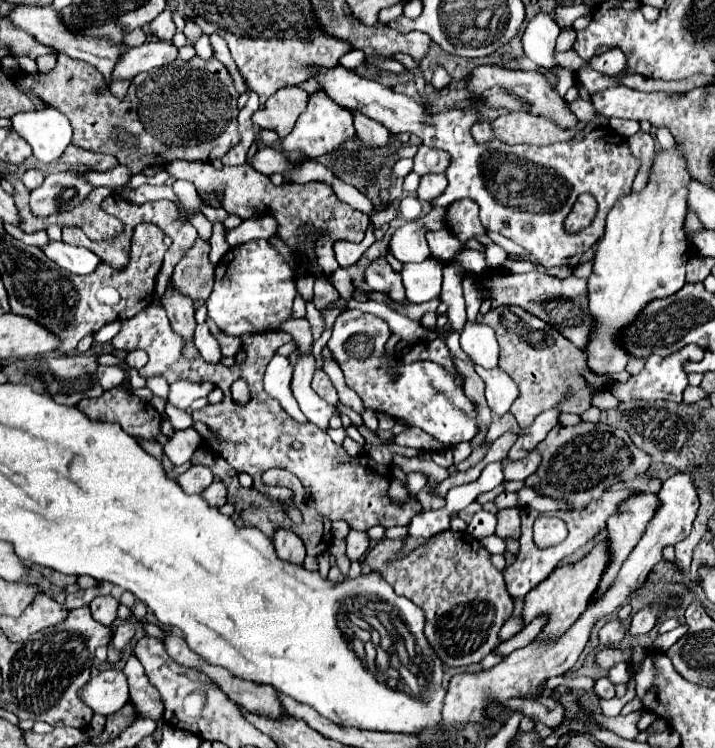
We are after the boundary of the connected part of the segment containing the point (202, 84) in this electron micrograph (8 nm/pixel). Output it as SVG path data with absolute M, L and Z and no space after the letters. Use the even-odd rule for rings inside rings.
M59 55L57 67L49 71L47 75L39 75L37 81L33 81L25 71L19 71L13 79L15 83L29 87L49 107L55 107L67 115L73 127L73 145L79 145L89 151L115 155L117 161L131 171L131 175L137 175L147 165L167 165L175 159L185 159L185 161L209 161L211 159L213 161L217 157L223 157L239 141L239 133L237 133L239 93L235 91L227 69L219 61L201 61L201 59L173 61L165 67L141 73L133 77L129 93L123 101L115 99L109 91L105 91L103 95L95 95L95 89L101 87L103 75L93 65L79 61L79 59L71 59L67 55ZM121 129L127 131L131 137L135 137L137 141L135 147L129 149L119 143L117 131Z

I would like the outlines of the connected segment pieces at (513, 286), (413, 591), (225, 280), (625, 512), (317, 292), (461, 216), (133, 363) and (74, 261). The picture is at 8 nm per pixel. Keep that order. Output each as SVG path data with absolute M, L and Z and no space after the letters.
M487 269L479 275L475 275L475 287L481 295L481 299L491 299L491 309L497 305L517 305L529 311L531 315L539 317L541 321L549 323L561 335L565 335L575 347L585 347L591 315L587 311L587 281L577 279L569 275L567 279L551 277L551 275L539 275L539 273L511 273L501 269Z
M441 531L441 535L433 535L429 543L415 547L409 555L399 557L401 547L405 545L405 539L381 539L377 545L367 553L367 557L361 561L361 565L371 567L371 571L379 573L397 595L403 595L411 599L417 607L425 613L425 637L429 639L429 645L433 645L433 651L447 667L467 667L473 663L479 663L485 655L489 655L499 639L497 633L501 625L511 617L513 613L513 599L505 589L503 575L497 571L491 561L489 553L481 547L477 539L473 539L467 533L459 531Z
M253 239L253 241L247 241L243 245L231 247L223 255L223 259L217 263L215 285L213 285L213 293L207 299L207 311L209 311L209 317L215 321L215 325L223 333L233 335L233 337L239 337L243 333L259 333L259 331L267 331L267 329L283 329L283 325L287 323L287 333L293 335L293 339L299 343L301 353L307 355L311 351L311 345L313 345L313 333L311 333L311 325L307 319L291 317L293 299L295 299L295 283L293 283L293 273L291 273L289 265L267 243L267 239Z
M641 493L641 495L635 495L633 499L625 501L619 511L609 517L607 521L607 547L609 547L609 567L605 567L605 575L601 575L601 583L589 603L589 607L593 607L593 603L597 603L597 595L603 595L609 587L609 583L613 583L613 579L617 577L617 571L621 569L621 563L625 563L625 559L629 557L629 553L633 551L633 547L637 545L637 541L641 539L641 535L645 533L645 527L649 525L649 519L653 519L653 513L657 513L657 507L659 507L659 499L655 493Z
M327 277L317 279L317 283L313 285L313 301L315 301L315 307L317 309L323 309L323 307L327 307L329 303L333 303L337 299L339 299L339 293L329 283L329 279Z
M461 199L447 207L447 229L461 239L461 245L487 233L479 221L479 207L471 199Z
M141 349L129 351L127 357L125 357L125 363L127 363L127 367L131 367L131 369L141 369L141 367L147 363L147 353L141 351Z
M49 241L49 245L43 247L43 251L59 267L63 267L69 273L75 273L75 275L89 275L101 263L101 259L95 253L91 253L89 249L67 245L63 241L59 241L59 243L57 241Z

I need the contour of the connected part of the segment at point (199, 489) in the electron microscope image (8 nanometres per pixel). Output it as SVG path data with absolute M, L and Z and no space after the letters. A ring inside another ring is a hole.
M191 465L191 469L187 469L185 473L181 473L177 477L177 483L189 495L191 493L203 493L213 483L213 473L209 471L209 467Z

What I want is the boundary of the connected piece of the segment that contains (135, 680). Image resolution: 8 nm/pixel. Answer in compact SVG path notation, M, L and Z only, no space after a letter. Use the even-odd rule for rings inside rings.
M131 655L123 667L123 673L125 673L129 689L131 689L133 705L137 707L137 717L159 721L163 715L163 703L161 703L159 691L145 677L143 665Z

